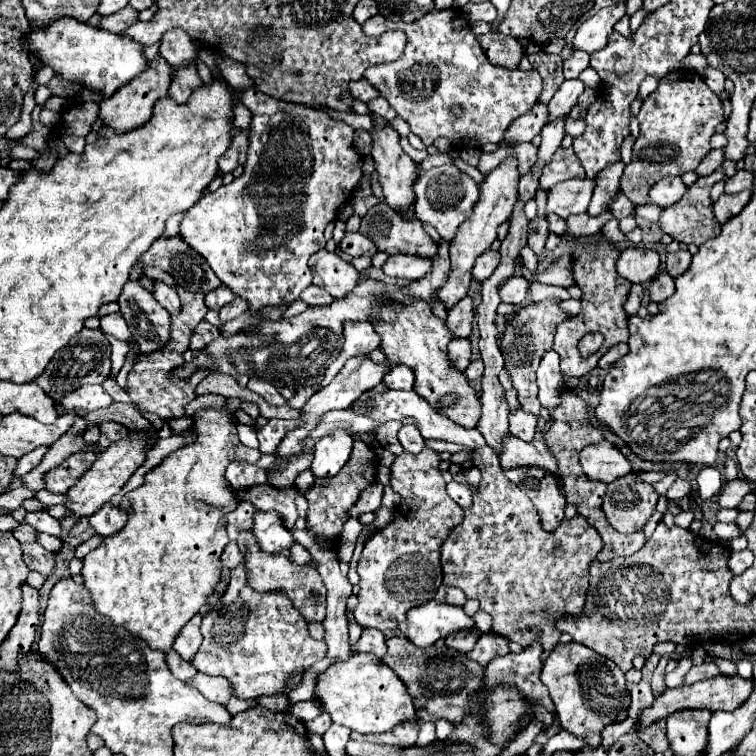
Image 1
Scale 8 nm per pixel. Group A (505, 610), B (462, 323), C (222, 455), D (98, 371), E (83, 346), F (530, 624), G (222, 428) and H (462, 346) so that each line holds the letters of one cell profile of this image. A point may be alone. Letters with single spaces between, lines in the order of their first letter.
A F
B
C G
D E
H

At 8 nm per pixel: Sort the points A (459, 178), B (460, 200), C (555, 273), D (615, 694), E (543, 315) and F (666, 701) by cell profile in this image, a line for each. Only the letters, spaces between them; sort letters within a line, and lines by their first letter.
A B
C
D
E
F

